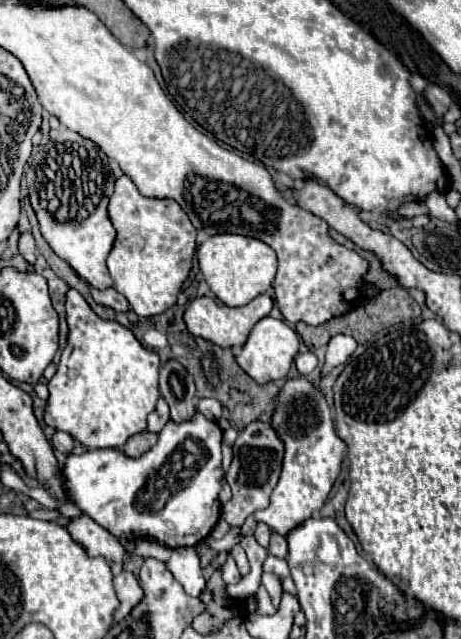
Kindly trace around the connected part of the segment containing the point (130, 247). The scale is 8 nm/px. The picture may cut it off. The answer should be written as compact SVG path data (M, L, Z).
M121 175L115 181L115 191L107 209L117 231L115 245L107 259L109 273L115 281L113 287L125 295L137 315L149 317L163 313L175 305L181 285L189 277L197 249L197 229L191 225L179 203L173 199L153 199L141 195L127 175Z

